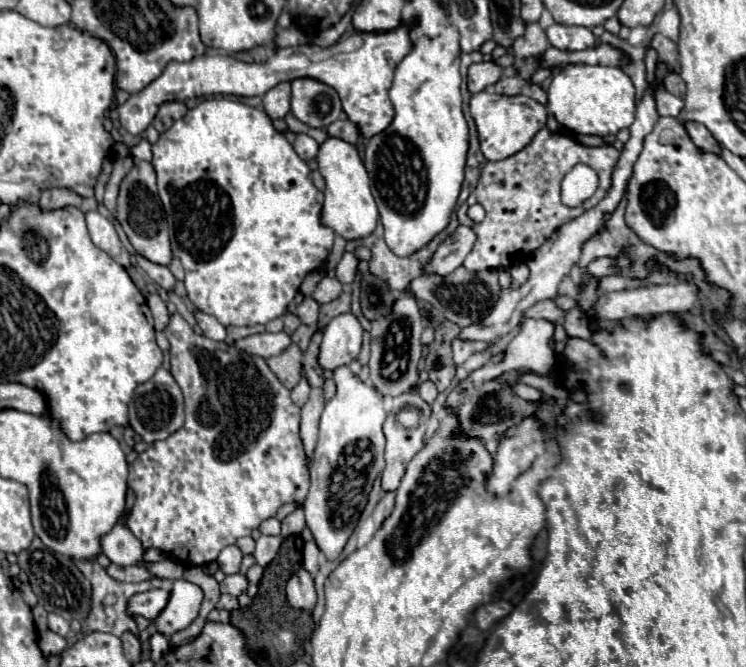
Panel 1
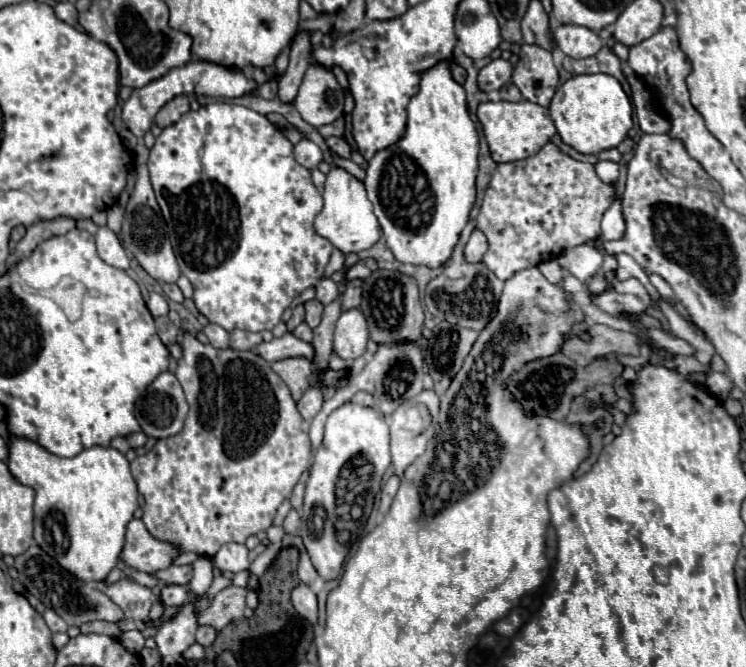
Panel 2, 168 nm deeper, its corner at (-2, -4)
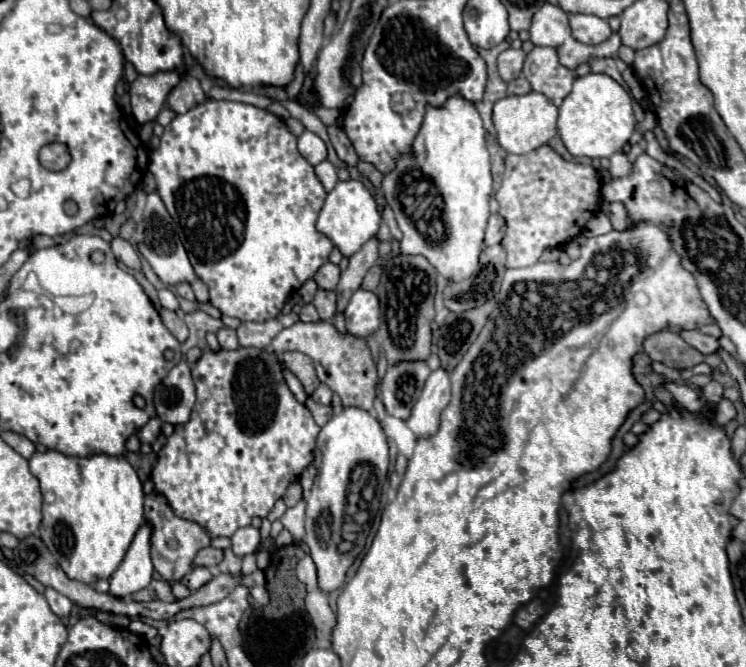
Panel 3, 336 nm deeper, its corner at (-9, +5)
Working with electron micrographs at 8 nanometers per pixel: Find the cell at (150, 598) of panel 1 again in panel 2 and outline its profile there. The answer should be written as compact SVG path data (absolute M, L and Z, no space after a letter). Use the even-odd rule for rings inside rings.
M169 585L169 587L161 589L161 601L163 601L165 607L169 607L169 605L181 605L181 603L185 603L187 597L189 597L187 585L185 587L181 587L181 585Z

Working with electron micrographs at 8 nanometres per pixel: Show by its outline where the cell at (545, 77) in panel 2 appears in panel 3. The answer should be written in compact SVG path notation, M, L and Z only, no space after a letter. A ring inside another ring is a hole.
M536 46L526 56L524 78L532 84L534 92L548 96L556 106L560 106L572 88L574 72L560 64L554 48Z

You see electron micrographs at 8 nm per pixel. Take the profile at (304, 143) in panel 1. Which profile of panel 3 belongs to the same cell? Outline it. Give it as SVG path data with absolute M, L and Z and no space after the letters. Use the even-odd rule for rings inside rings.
M304 132L300 138L298 138L298 150L300 150L300 154L312 164L312 166L316 166L316 164L320 164L322 160L326 160L326 144L324 144L324 140L318 136L318 134L314 134L314 132Z

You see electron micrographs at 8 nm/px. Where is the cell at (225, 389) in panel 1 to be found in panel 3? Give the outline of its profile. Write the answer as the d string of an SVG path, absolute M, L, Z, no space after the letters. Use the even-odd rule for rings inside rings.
M220 348L216 352L214 350L202 350L202 356L192 366L192 378L194 378L194 384L196 384L196 404L194 404L194 410L192 410L192 418L188 420L188 424L180 424L180 426L174 428L174 434L168 438L164 448L158 452L158 460L156 460L156 464L150 472L150 480L154 484L154 492L162 494L168 500L168 504L174 510L176 516L200 524L208 532L210 538L218 538L218 536L230 538L238 528L250 526L254 516L266 518L268 512L274 508L276 500L282 498L286 488L300 478L300 474L306 466L310 466L314 462L314 446L316 446L320 426L314 422L308 408L294 398L294 394L290 392L290 388L284 380L282 364L280 364L278 356L268 352L268 350L260 350L260 348L238 348L238 350Z

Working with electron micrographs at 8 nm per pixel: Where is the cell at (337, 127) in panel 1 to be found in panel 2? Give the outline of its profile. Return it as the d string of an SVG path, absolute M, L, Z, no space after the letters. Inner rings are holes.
M327 137L327 145L329 145L329 149L331 149L335 155L349 159L351 147L349 147L349 143L347 143L345 139L339 139L339 137Z

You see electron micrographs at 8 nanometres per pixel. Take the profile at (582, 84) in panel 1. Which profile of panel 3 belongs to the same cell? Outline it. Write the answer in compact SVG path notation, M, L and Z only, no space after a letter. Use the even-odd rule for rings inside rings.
M590 72L574 80L572 92L564 98L558 116L558 134L576 158L608 158L630 140L636 128L636 118L632 114L632 98L624 86L620 86L608 74Z

